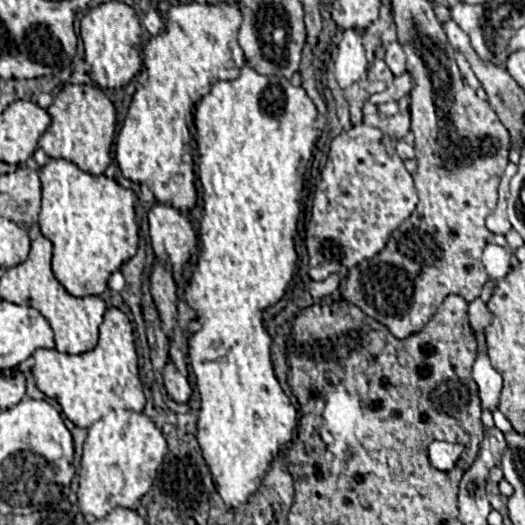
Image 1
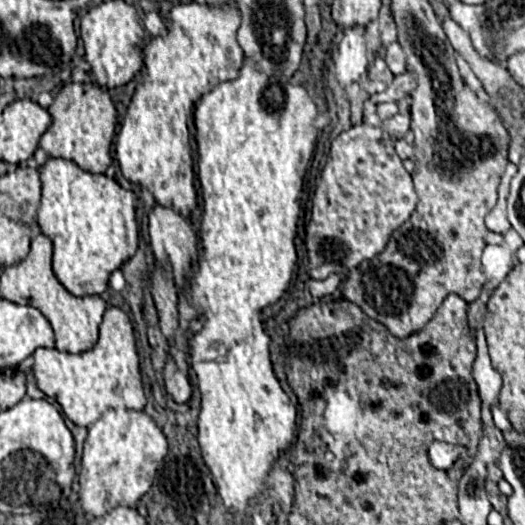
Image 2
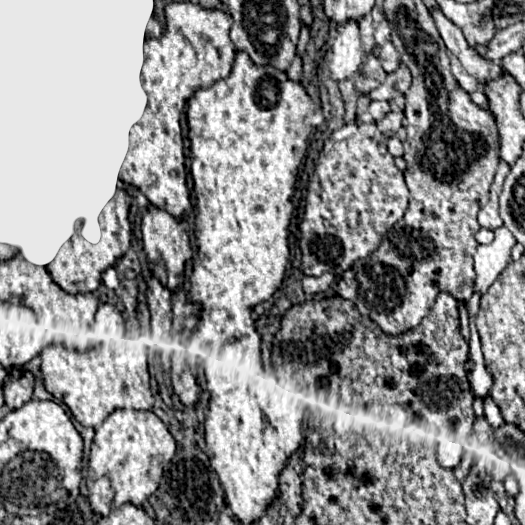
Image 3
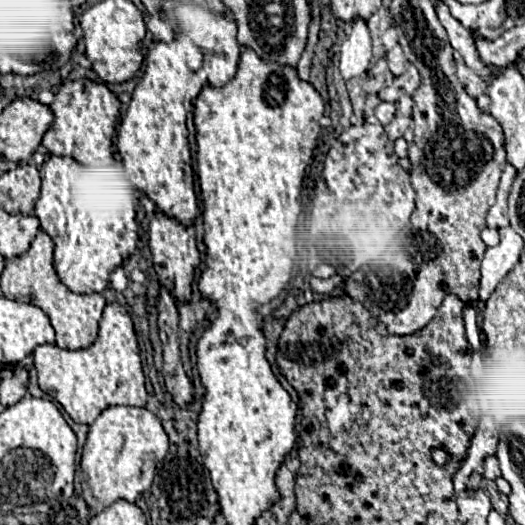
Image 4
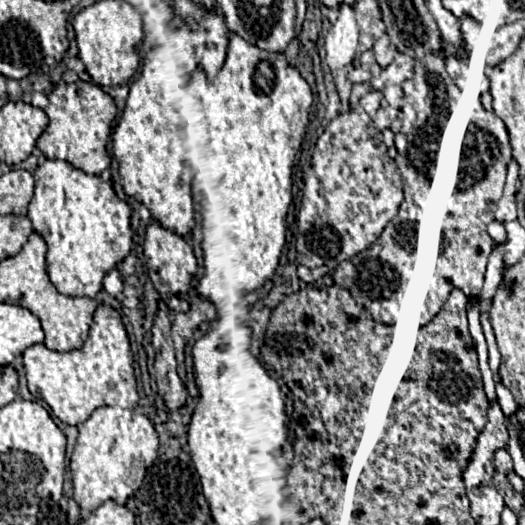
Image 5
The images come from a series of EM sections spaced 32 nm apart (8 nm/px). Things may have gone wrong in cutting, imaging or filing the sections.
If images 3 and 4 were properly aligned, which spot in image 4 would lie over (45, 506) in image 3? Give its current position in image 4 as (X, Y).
(38, 504)

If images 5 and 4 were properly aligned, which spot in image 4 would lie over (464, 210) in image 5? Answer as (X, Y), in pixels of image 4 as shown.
(457, 214)

